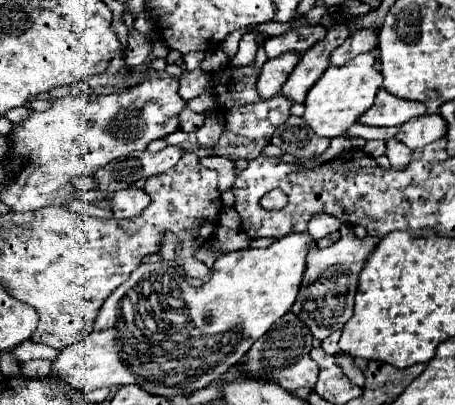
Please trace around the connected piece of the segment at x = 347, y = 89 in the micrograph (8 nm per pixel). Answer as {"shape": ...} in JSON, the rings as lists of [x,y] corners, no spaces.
{"shape":[[[360,54],[356,56],[352,62],[336,68],[330,66],[322,78],[310,88],[308,96],[306,96],[306,112],[304,112],[304,120],[306,124],[322,138],[336,138],[342,136],[360,114],[364,114],[372,104],[374,104],[374,96],[380,88],[380,72],[376,70],[376,60],[372,54]]]}

